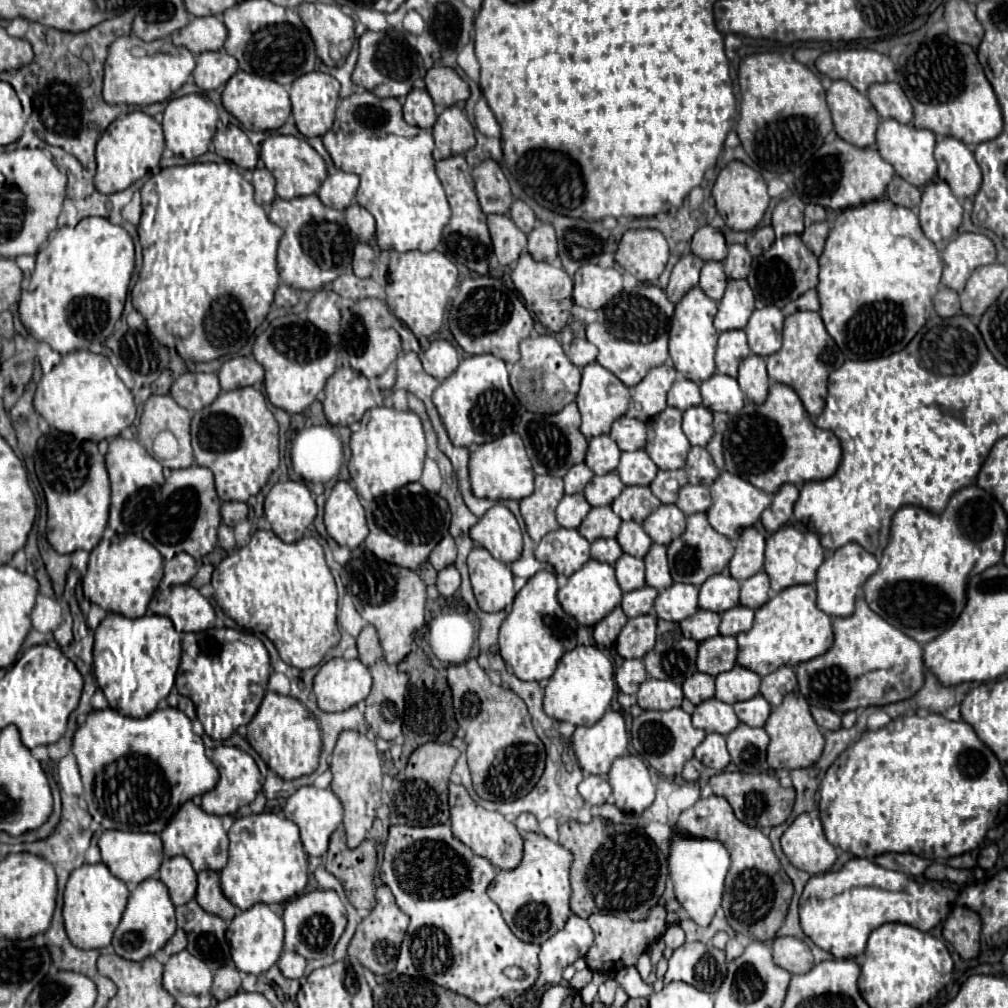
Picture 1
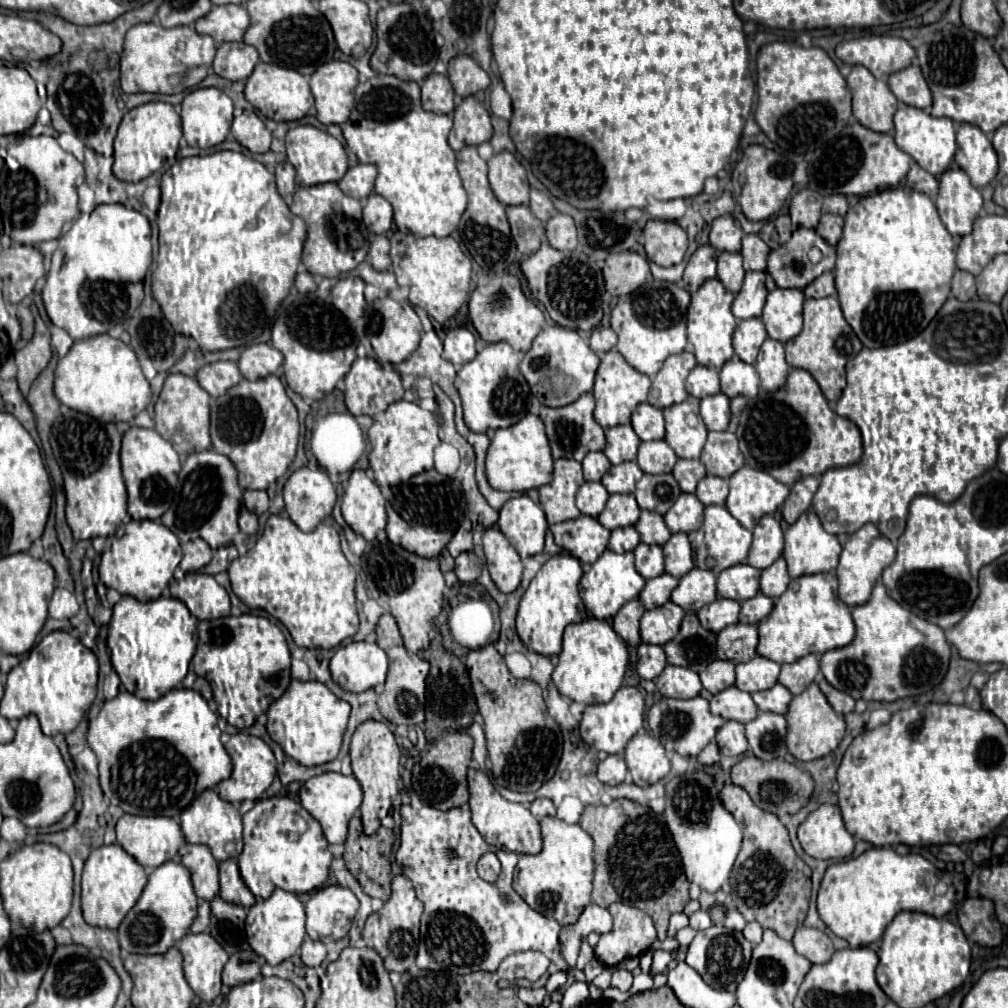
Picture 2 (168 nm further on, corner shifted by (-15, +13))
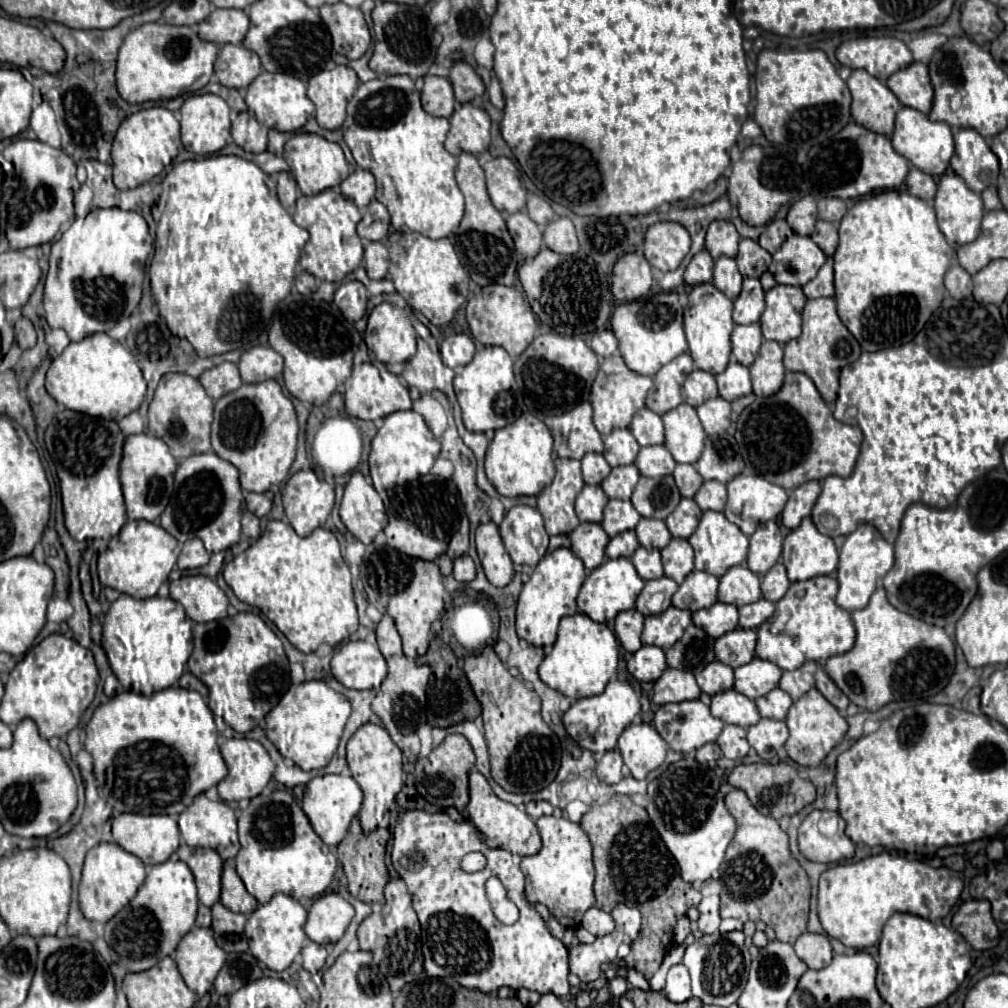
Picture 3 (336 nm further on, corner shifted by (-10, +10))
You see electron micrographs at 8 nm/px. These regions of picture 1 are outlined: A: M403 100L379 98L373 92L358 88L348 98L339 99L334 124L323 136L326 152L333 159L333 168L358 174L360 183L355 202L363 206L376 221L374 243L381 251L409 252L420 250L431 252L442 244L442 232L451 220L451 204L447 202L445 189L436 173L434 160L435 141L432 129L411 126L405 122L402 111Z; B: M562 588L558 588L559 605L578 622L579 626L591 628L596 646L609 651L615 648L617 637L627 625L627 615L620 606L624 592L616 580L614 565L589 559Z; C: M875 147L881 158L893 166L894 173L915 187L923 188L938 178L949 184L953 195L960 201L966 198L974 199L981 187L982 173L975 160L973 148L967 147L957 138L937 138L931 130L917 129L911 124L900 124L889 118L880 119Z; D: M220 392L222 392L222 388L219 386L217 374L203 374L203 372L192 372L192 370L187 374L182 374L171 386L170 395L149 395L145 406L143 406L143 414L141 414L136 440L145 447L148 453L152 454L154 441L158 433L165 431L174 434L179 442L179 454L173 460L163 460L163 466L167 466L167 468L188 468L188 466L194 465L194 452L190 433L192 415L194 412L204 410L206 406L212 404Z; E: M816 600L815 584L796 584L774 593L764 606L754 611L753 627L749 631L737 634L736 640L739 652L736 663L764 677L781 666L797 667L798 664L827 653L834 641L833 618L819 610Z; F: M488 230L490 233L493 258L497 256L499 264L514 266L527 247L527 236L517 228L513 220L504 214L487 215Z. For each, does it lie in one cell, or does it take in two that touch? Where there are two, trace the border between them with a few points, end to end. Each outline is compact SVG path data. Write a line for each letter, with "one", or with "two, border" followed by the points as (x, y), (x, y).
A: one
B: two, border (619, 605), (609, 611), (591, 628)
C: two, border (937, 138), (933, 150), (937, 177)
D: two, border (170, 394), (181, 405), (192, 414)
E: one
F: one

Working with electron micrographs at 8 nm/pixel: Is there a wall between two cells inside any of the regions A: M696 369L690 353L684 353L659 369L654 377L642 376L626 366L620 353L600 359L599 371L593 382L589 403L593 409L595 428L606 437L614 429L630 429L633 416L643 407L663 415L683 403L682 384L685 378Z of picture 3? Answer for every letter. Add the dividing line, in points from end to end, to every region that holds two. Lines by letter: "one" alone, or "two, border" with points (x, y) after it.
A: two, border (652, 377), (653, 384), (645, 396), (646, 406)

